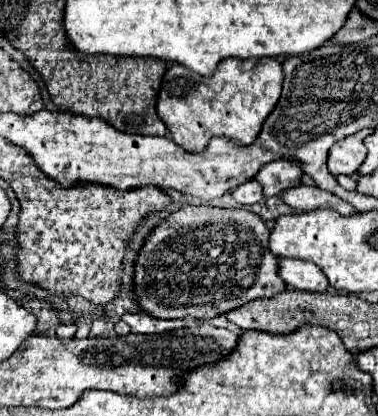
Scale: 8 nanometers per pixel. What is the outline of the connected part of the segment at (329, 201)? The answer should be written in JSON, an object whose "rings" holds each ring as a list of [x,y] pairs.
{"rings":[[[299,185],[299,187],[293,187],[285,193],[281,193],[281,199],[293,207],[295,211],[303,213],[303,211],[313,211],[313,209],[335,209],[337,213],[341,215],[351,215],[355,213],[355,209],[341,201],[339,197],[335,197],[333,193],[329,191],[323,191],[319,187],[305,187],[305,185]]]}

